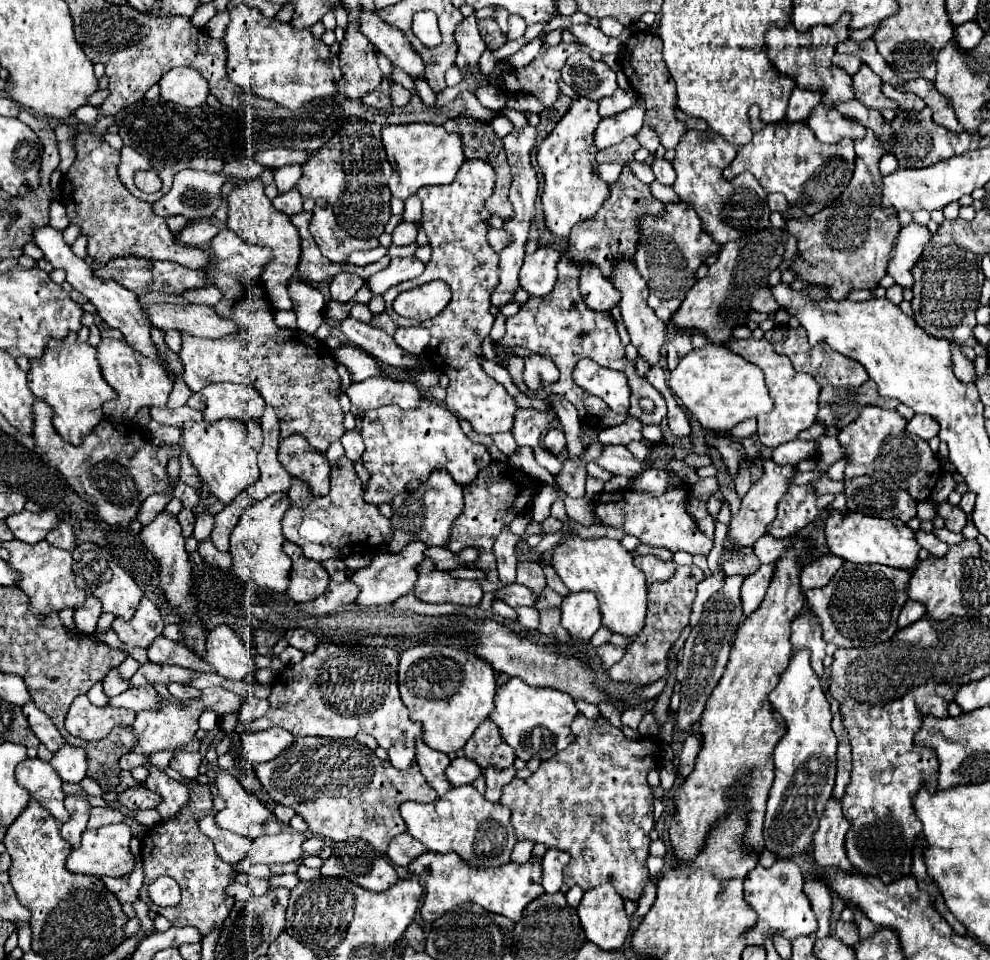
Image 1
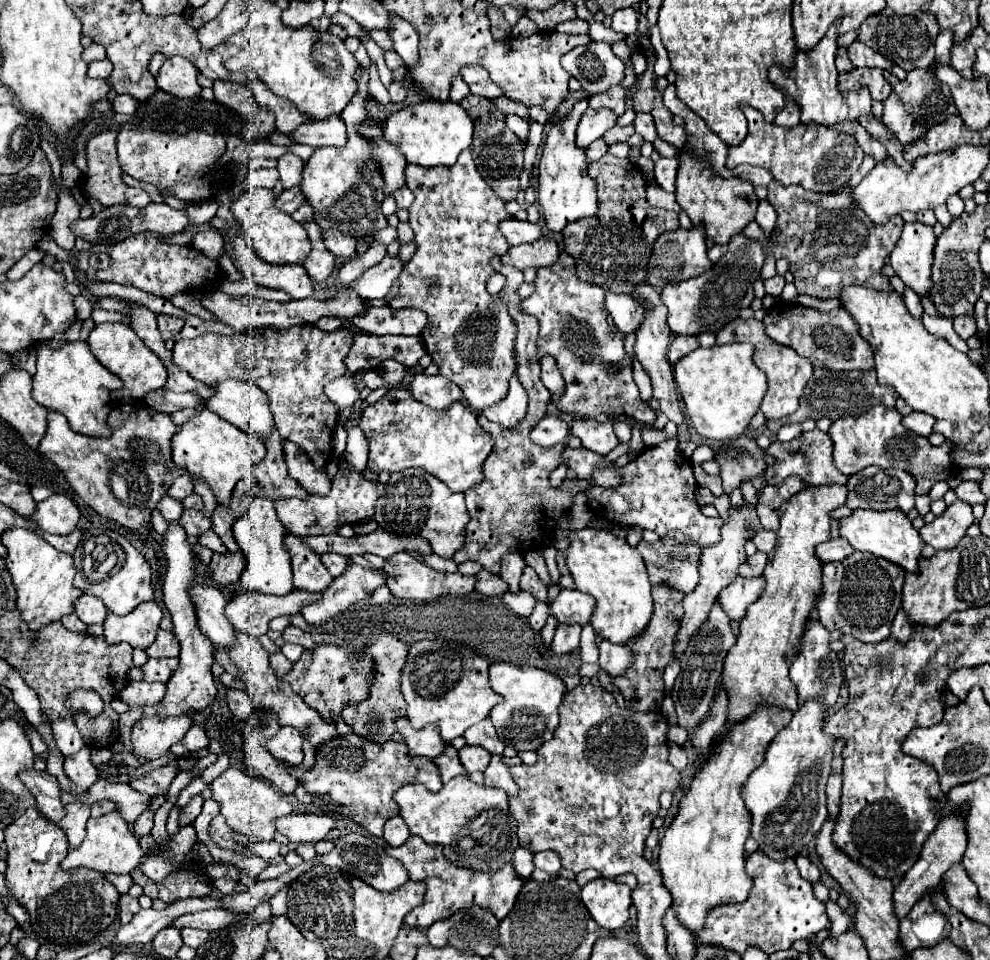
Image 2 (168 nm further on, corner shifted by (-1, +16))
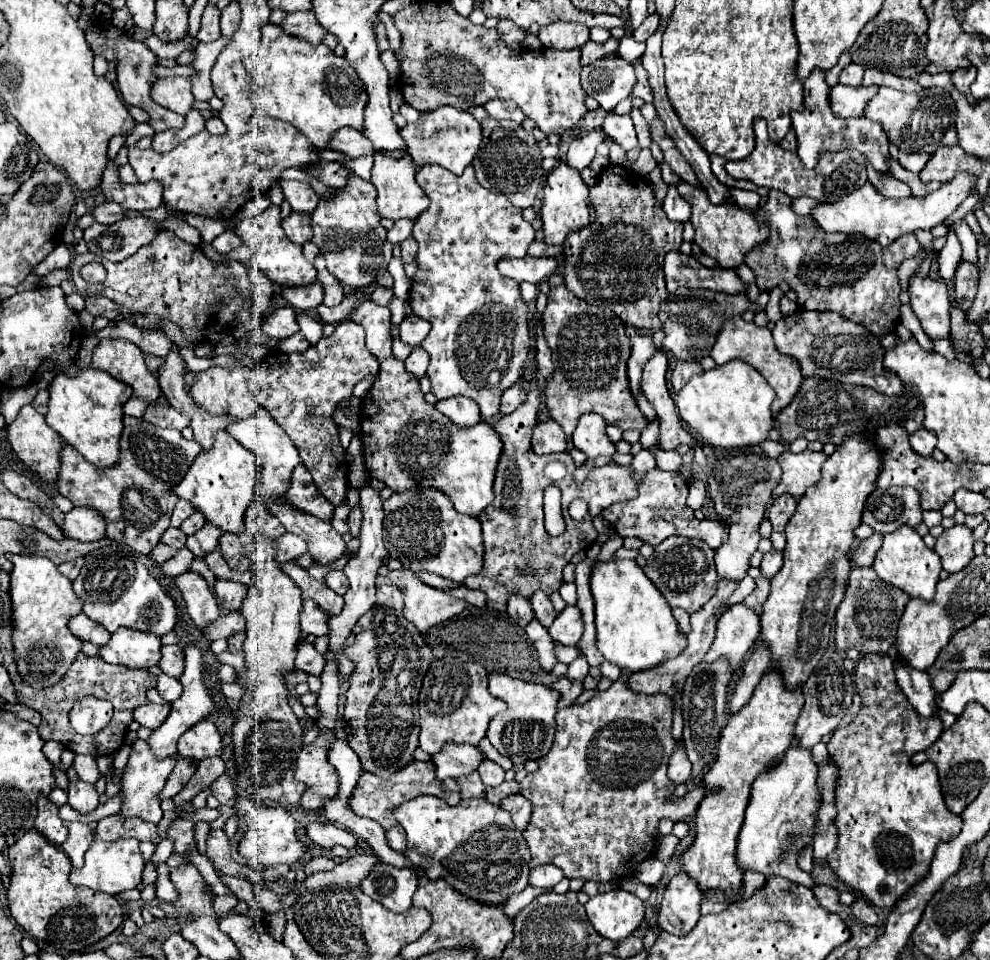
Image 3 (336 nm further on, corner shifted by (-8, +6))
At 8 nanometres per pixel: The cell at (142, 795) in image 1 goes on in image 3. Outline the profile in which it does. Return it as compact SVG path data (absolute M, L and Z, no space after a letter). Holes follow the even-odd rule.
M178 756L178 762L176 762L172 774L168 776L168 780L166 780L162 792L158 794L158 798L160 798L160 800L174 798L174 796L188 784L188 780L194 776L196 766L198 766L198 764L196 764L194 760L188 760L188 758L180 758L180 756Z

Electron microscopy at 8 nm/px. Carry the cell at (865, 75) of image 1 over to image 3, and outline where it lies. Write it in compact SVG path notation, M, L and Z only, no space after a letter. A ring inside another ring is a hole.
M836 84L830 90L830 106L836 116L840 118L850 118L850 116L864 116L866 106L870 98L876 94L878 86L844 86Z

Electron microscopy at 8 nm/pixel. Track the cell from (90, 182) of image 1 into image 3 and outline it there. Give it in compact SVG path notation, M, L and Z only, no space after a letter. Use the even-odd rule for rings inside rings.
M226 230L226 232L222 232L214 242L212 242L212 246L220 252L220 254L228 254L230 250L234 250L234 248L238 248L242 244L242 240L232 232L232 230Z

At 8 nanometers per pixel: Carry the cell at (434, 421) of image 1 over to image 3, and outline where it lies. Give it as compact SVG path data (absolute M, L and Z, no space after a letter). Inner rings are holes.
M372 300L352 312L352 320L366 332L368 350L380 360L380 376L363 398L359 414L366 470L394 492L410 486L434 486L450 496L458 512L478 516L494 500L492 482L502 442L488 422L458 428L424 400L418 378L404 368L404 362L392 358L391 316L389 308Z

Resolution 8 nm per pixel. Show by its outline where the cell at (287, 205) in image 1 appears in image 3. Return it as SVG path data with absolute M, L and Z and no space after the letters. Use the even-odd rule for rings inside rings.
M290 212L288 218L282 220L282 228L288 238L292 238L296 244L304 244L312 238L310 230L310 214L306 212Z

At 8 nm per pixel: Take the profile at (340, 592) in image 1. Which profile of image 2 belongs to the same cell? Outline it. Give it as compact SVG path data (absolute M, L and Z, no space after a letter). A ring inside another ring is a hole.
M293 590L285 596L265 596L245 592L227 604L225 616L237 630L247 632L253 638L263 636L269 630L269 620L281 614L299 614L307 602L319 600L317 594Z

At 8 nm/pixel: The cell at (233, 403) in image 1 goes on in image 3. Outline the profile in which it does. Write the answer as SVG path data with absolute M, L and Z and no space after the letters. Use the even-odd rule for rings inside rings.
M258 408L250 418L244 418L244 420L238 420L236 424L230 424L226 428L226 432L230 432L244 448L254 452L256 458L258 458L258 464L260 464L262 470L260 470L260 482L256 486L256 496L260 496L264 504L266 504L268 498L282 496L288 490L290 474L292 474L294 466L300 464L300 456L298 456L294 442L274 422L274 418L264 408Z

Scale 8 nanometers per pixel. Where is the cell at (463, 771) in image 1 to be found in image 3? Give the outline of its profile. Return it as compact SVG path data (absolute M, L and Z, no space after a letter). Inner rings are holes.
M488 758L482 760L482 764L478 766L478 774L486 786L500 786L504 782L504 770Z

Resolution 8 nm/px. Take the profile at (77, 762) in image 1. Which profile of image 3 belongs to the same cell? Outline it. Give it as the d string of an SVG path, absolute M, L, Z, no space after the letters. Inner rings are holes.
M72 766L68 768L68 804L78 812L92 812L100 804L96 786L80 780Z

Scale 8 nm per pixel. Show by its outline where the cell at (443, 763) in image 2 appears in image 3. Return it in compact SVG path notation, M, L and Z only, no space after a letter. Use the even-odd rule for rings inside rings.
M478 772L460 776L460 778L456 778L456 782L460 786L460 796L462 798L478 798L478 796L484 796L484 784L482 784Z

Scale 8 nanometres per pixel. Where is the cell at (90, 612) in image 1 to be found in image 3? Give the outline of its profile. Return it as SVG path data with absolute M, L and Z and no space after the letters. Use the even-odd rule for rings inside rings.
M86 614L74 616L74 618L68 622L68 628L70 628L70 632L72 632L74 636L78 636L80 640L84 640L84 642L94 642L96 646L104 646L104 644L110 640L110 632L108 632L102 624L90 620Z

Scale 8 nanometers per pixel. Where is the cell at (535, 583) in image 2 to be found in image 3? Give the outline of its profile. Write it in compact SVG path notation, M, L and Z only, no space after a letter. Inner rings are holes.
M538 590L538 592L534 592L530 596L530 602L532 602L532 608L534 608L536 618L542 622L544 628L548 628L554 622L554 618L556 618L556 610L554 610L548 594L542 592L542 590Z

